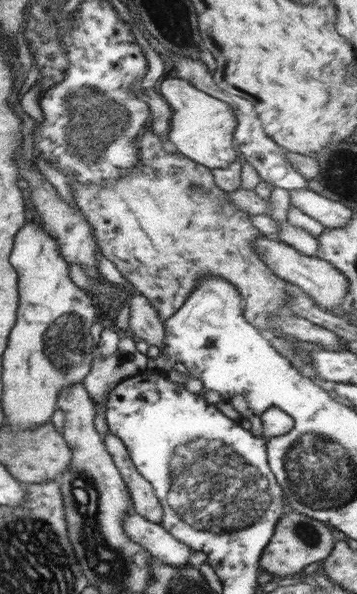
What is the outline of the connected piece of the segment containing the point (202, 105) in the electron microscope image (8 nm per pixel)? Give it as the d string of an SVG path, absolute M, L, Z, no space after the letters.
M182 78L162 81L160 96L172 110L171 128L167 145L180 151L188 160L205 166L210 170L226 169L236 161L236 145L233 138L237 126L234 108L220 99L210 97Z

